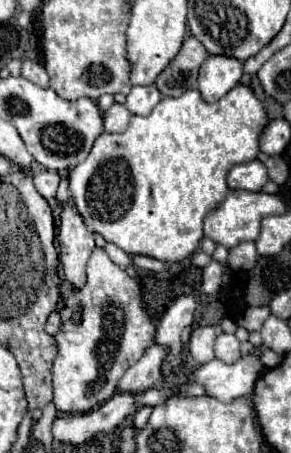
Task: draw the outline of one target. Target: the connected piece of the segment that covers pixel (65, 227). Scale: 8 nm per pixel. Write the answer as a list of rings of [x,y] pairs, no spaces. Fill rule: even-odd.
[[[71,200],[63,204],[57,240],[59,240],[59,262],[63,266],[65,278],[75,288],[81,288],[87,278],[85,276],[87,260],[95,250],[95,238],[91,230],[83,224],[83,218],[79,216]]]

